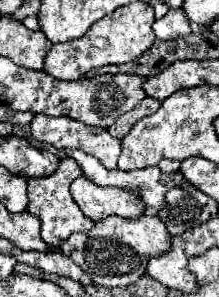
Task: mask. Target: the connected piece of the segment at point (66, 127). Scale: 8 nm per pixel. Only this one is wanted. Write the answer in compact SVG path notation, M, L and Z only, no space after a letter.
M34 115L30 129L34 139L50 143L56 149L82 149L84 153L96 157L108 169L114 169L118 163L120 139L112 137L106 129L88 127L68 117L52 119L46 115Z

